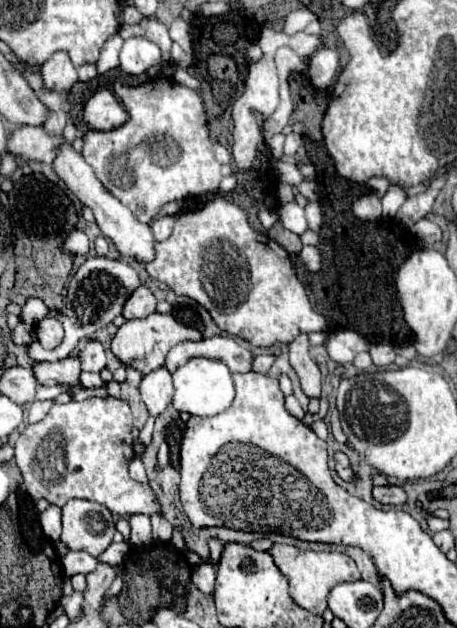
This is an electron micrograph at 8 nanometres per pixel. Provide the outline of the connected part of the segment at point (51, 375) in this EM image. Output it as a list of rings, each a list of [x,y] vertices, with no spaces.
[[[68,357],[64,361],[56,361],[56,363],[34,365],[34,375],[38,375],[38,383],[46,385],[46,387],[80,385],[80,371],[82,371],[82,365],[80,365],[78,357]]]

